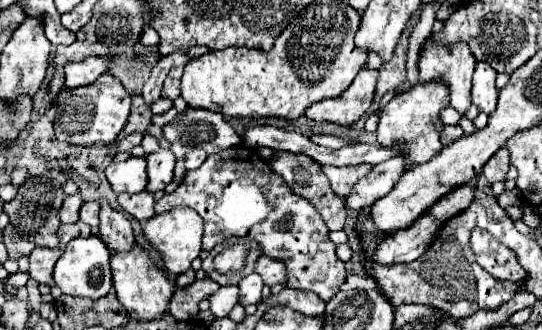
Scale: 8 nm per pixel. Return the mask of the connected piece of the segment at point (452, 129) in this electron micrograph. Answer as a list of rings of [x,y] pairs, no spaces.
[[[456,124],[456,126],[444,126],[444,130],[442,130],[442,144],[446,146],[446,144],[450,144],[450,142],[454,142],[454,140],[458,140],[458,138],[462,138],[462,128]]]

